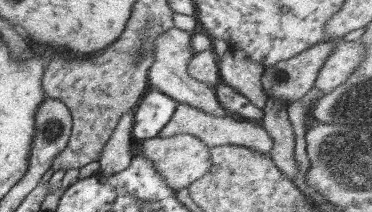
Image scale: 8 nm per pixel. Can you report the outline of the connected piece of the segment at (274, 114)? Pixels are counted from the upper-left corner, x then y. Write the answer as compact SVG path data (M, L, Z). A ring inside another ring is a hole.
M268 97L264 106L262 127L273 139L271 159L274 164L293 182L299 172L295 161L295 132L289 120L287 105L279 99Z

